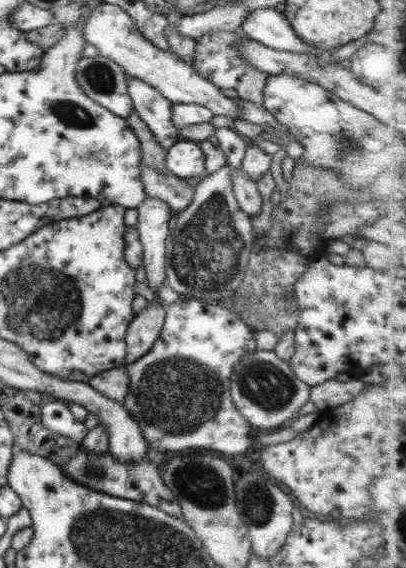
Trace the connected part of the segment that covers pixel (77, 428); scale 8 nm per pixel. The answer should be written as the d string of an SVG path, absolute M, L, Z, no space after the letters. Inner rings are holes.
M55 399L44 402L40 409L40 418L43 426L54 434L81 443L88 432L82 421L77 421L67 410L67 404Z

